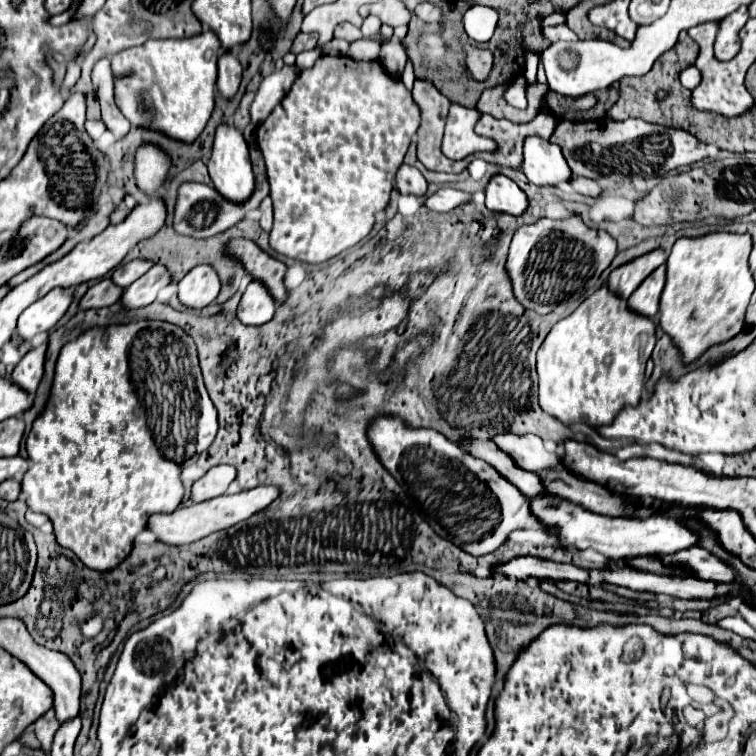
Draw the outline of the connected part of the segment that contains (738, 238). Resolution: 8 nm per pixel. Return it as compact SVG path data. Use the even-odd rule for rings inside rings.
M713 233L695 239L681 237L673 245L667 259L667 281L659 299L659 325L671 337L673 345L679 349L683 365L697 361L709 347L733 339L743 329L745 309L755 289L747 263L749 253L751 253L751 235Z

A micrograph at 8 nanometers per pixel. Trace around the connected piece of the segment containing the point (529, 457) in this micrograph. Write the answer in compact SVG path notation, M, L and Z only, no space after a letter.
M499 433L493 437L493 441L499 445L501 451L505 451L517 467L525 471L541 471L541 469L555 469L561 467L561 459L557 453L551 453L545 449L543 441L537 435L525 433Z

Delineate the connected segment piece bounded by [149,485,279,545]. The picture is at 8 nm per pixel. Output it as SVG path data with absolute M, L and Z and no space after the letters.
M259 485L253 489L247 489L237 495L221 495L197 505L187 505L179 507L173 513L159 513L149 519L149 529L167 545L183 545L183 543L193 543L199 541L215 531L229 529L231 525L237 525L255 513L259 513L263 507L267 507L271 501L279 497L279 487L277 485Z

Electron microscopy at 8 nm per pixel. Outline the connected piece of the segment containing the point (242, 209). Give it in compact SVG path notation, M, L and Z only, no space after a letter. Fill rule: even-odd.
M251 147L251 163L255 167L255 191L253 191L251 199L245 201L243 205L235 205L235 203L225 201L215 189L209 189L203 183L183 183L177 189L177 203L175 203L175 213L173 213L173 229L177 233L181 233L181 235L205 239L205 237L211 237L211 235L227 231L229 227L233 227L235 223L239 223L247 211L257 209L259 203L269 195L269 183L267 183L267 175L265 175L265 163L263 163L261 151L257 147Z

